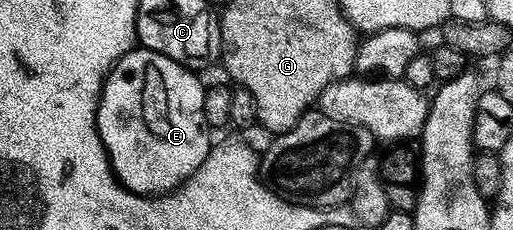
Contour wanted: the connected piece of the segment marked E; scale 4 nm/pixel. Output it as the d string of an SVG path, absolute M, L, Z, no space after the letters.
M141 46L131 48L128 54L121 56L114 65L110 67L110 73L102 84L102 95L98 98L98 109L96 110L96 126L100 134L100 142L106 151L106 157L118 178L118 183L127 188L129 192L136 192L140 196L157 196L174 191L179 184L183 184L188 176L191 176L204 162L204 158L210 153L212 139L208 133L208 125L205 120L204 102L207 89L197 80L195 73L182 64L177 64L172 58L168 58L159 52L153 52Z

